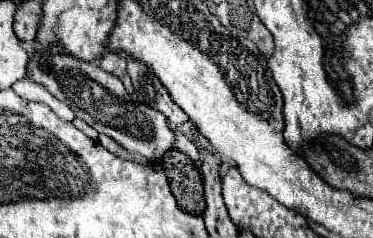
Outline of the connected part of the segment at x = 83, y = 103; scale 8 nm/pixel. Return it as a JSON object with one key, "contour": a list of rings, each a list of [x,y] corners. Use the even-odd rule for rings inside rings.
{"contour":[[[32,52],[28,70],[30,70],[30,80],[46,86],[58,100],[68,104],[78,118],[94,126],[98,132],[108,134],[110,138],[120,142],[126,150],[138,152],[148,160],[160,160],[164,152],[172,148],[174,134],[168,126],[166,116],[142,102],[132,100],[122,80],[114,74],[104,72],[100,66],[92,62],[74,60],[66,54],[58,54],[58,56],[52,56],[48,72],[42,72],[38,66],[38,58]]]}

